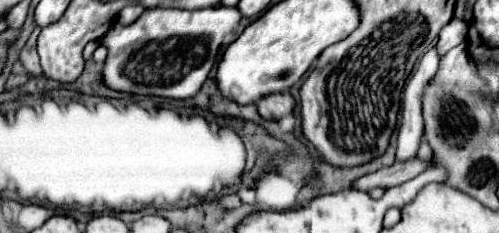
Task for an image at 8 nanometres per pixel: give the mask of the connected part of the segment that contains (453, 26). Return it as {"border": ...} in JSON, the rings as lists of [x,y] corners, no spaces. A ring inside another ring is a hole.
{"border":[[[450,20],[440,30],[440,36],[438,36],[438,42],[436,42],[438,56],[442,58],[450,48],[462,44],[466,40],[466,32],[468,32],[468,24],[464,20]]]}

